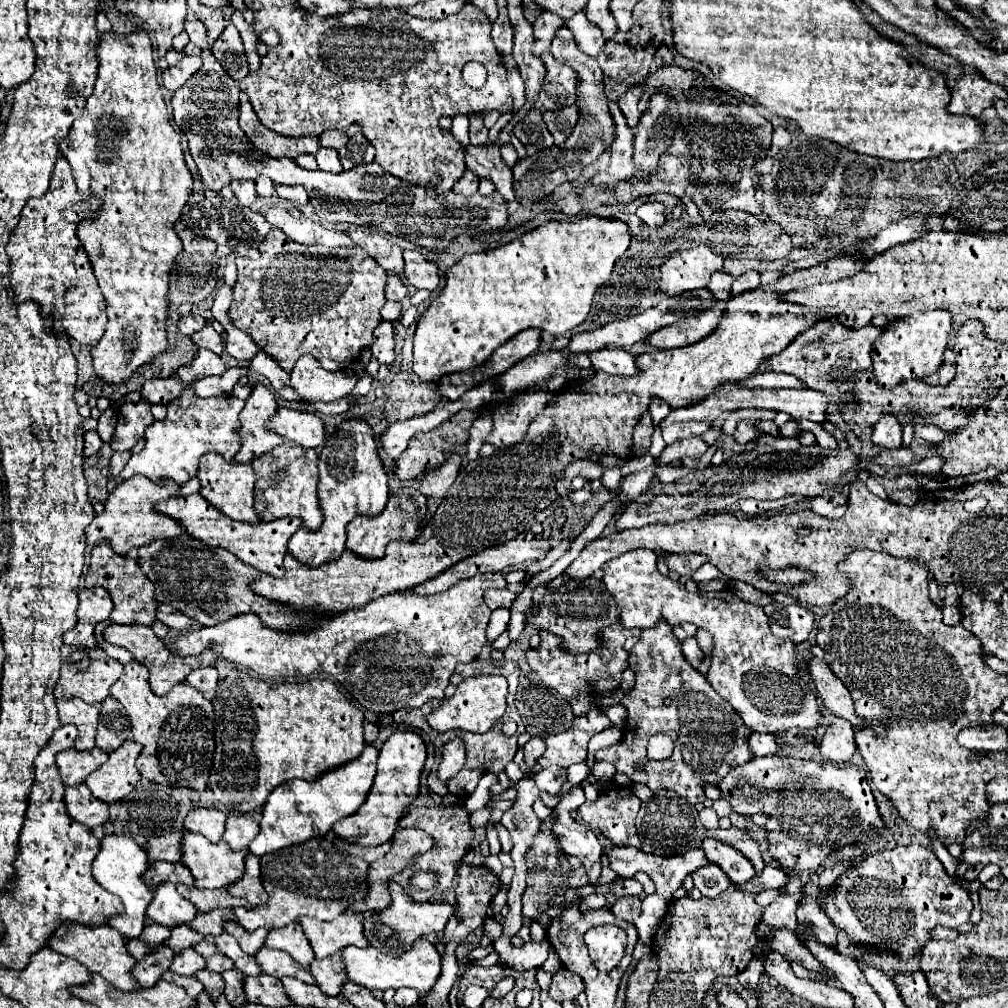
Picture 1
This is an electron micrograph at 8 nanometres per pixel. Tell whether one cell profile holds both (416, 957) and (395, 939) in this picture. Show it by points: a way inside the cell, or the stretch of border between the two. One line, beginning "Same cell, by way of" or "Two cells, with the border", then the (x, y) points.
Two cells, with the border (369, 946), (375, 947), (386, 955), (402, 956), (405, 952), (409, 951), (409, 948), (418, 939), (425, 937)

